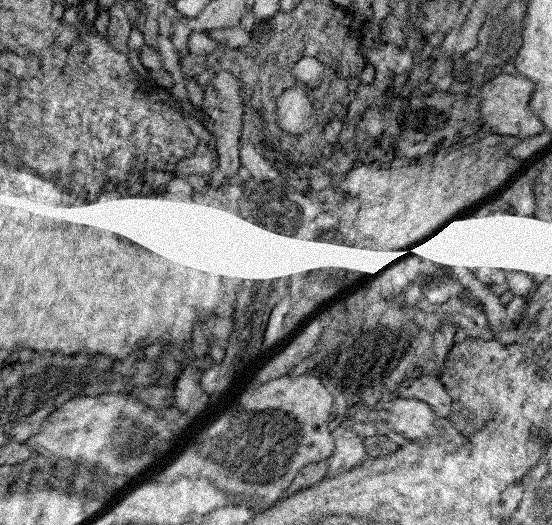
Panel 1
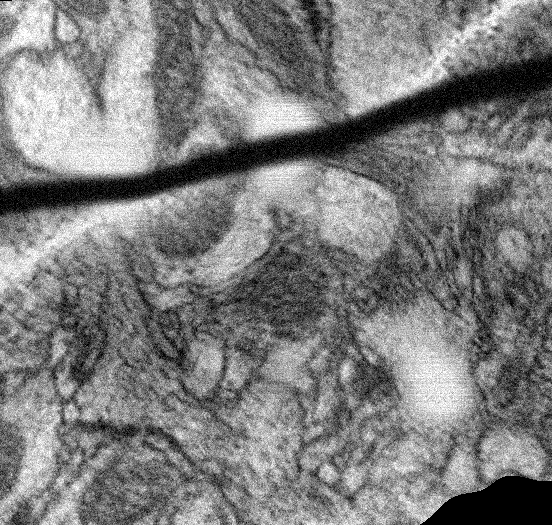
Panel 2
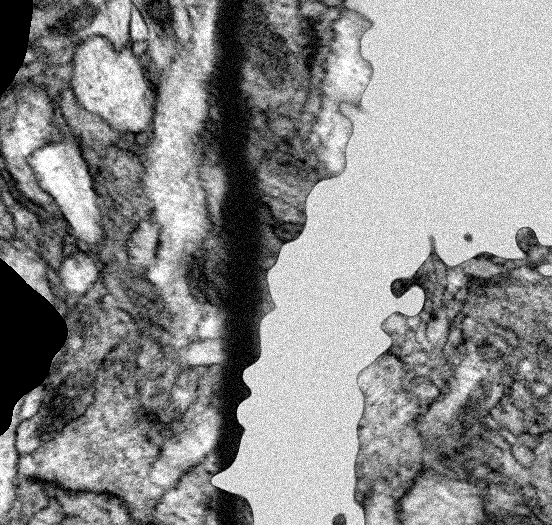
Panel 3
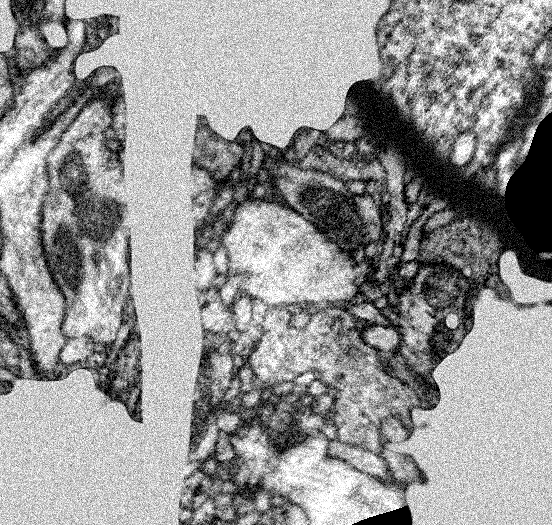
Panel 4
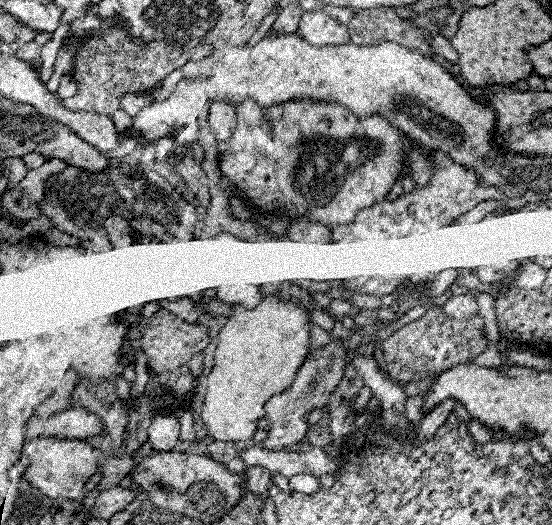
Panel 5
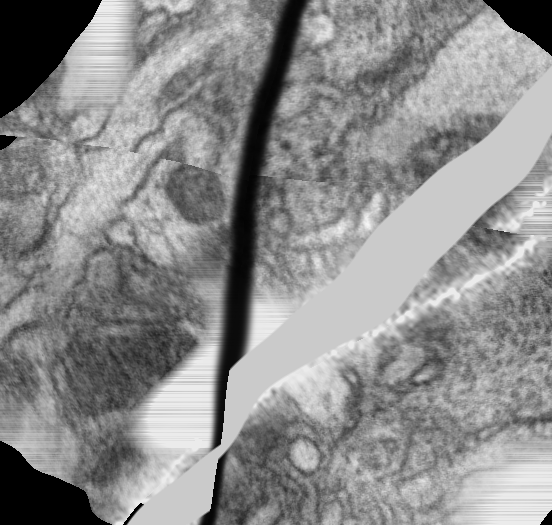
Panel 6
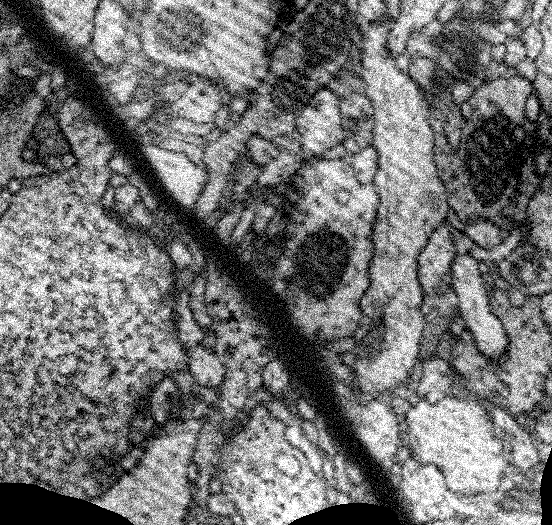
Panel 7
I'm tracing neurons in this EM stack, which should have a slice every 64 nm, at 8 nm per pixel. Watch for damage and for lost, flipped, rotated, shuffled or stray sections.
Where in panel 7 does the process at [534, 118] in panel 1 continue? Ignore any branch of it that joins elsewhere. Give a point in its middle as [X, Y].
[70, 0]

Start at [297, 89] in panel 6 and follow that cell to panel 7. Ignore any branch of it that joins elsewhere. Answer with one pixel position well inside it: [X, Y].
[276, 378]

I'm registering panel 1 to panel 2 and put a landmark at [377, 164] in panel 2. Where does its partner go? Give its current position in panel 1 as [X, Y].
[252, 316]

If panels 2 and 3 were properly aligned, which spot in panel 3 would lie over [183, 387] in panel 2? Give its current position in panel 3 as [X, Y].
[160, 453]

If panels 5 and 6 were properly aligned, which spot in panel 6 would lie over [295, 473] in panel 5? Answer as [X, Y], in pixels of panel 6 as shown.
[412, 373]

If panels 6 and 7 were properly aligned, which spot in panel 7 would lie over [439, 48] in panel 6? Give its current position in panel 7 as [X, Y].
[190, 501]

